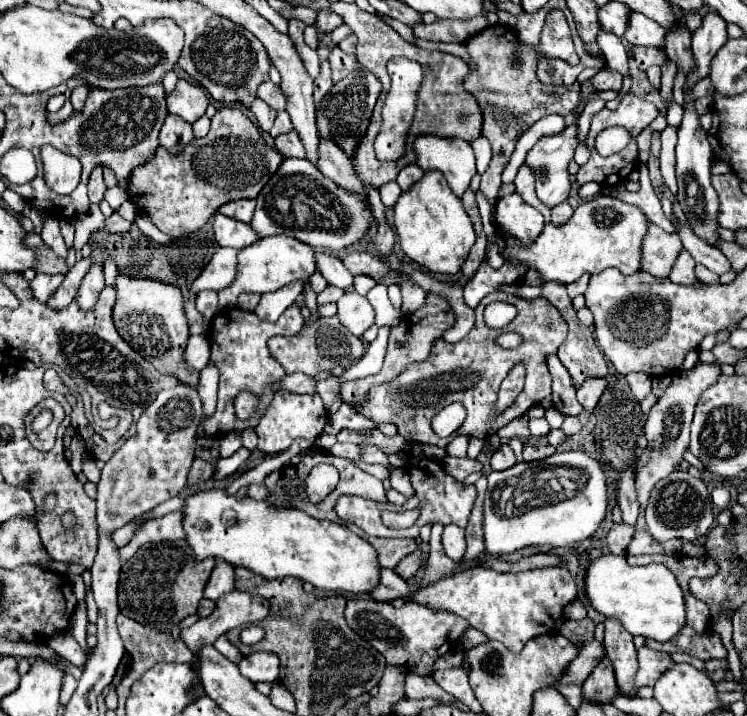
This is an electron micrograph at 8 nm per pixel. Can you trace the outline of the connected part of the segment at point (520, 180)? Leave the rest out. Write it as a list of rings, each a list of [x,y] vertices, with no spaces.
[[[522,165],[518,169],[518,175],[514,179],[514,185],[516,185],[516,193],[522,195],[524,201],[528,201],[532,207],[542,213],[545,218],[545,224],[551,222],[551,209],[543,204],[537,198],[536,193],[534,193],[534,175],[532,175],[532,171],[526,165]]]

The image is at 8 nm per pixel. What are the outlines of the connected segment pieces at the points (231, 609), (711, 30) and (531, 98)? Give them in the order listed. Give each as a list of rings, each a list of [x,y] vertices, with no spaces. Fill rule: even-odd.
[[[232,591],[232,593],[226,593],[222,595],[218,601],[216,601],[216,609],[210,617],[206,619],[200,619],[196,621],[194,625],[190,625],[188,629],[182,629],[180,631],[180,639],[188,645],[188,649],[194,653],[194,661],[192,661],[192,669],[194,673],[200,677],[200,647],[204,645],[212,645],[220,635],[224,635],[226,631],[234,629],[234,627],[240,627],[240,625],[252,625],[252,623],[260,623],[264,617],[268,615],[268,601],[260,595],[250,595],[250,593],[240,593],[240,591]]]
[[[708,13],[702,21],[702,27],[692,33],[694,67],[686,75],[686,89],[696,85],[700,79],[708,77],[708,63],[712,63],[712,55],[716,55],[716,51],[720,51],[726,41],[726,21],[716,13]]]
[[[552,11],[546,17],[546,25],[540,37],[540,45],[526,45],[520,43],[516,31],[512,27],[504,25],[494,25],[478,35],[470,37],[468,41],[462,43],[476,67],[470,67],[464,87],[468,87],[468,93],[474,95],[476,103],[480,103],[484,123],[482,123],[482,135],[490,139],[494,157],[490,161],[490,167],[482,175],[480,191],[490,199],[490,203],[496,203],[498,197],[498,187],[500,187],[500,175],[510,161],[510,155],[516,147],[516,141],[520,135],[530,129],[538,119],[558,113],[558,115],[568,115],[582,93],[582,83],[576,81],[570,87],[560,87],[560,85],[542,85],[542,81],[536,77],[536,65],[540,57],[561,57],[562,60],[570,65],[578,63],[578,55],[574,51],[570,29],[566,23],[566,17],[562,17],[560,11]]]

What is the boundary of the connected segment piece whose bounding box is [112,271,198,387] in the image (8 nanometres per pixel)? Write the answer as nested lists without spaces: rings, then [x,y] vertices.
[[[126,273],[116,277],[116,303],[112,309],[112,321],[134,351],[150,361],[160,373],[172,373],[178,381],[196,387],[198,373],[190,373],[182,363],[182,353],[188,341],[188,321],[182,309],[182,293],[172,283],[160,283],[158,279],[140,279]]]

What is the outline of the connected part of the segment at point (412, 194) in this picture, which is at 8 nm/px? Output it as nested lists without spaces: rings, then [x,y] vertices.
[[[424,171],[420,181],[408,191],[402,191],[394,205],[394,225],[402,251],[432,273],[458,273],[476,239],[462,199],[452,195],[452,189],[440,171]]]

